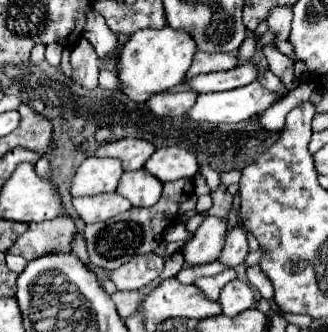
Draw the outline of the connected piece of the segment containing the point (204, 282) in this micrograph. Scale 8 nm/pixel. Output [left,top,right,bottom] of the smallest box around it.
[194,268,236,300]

